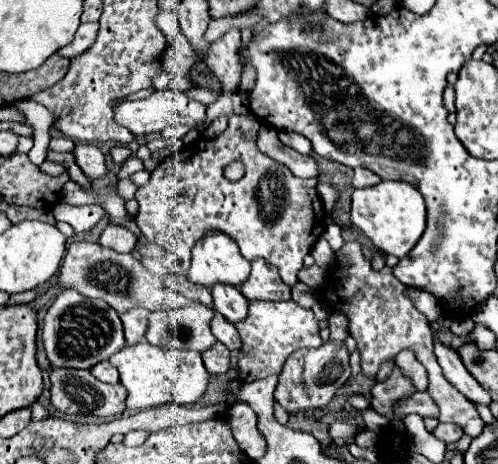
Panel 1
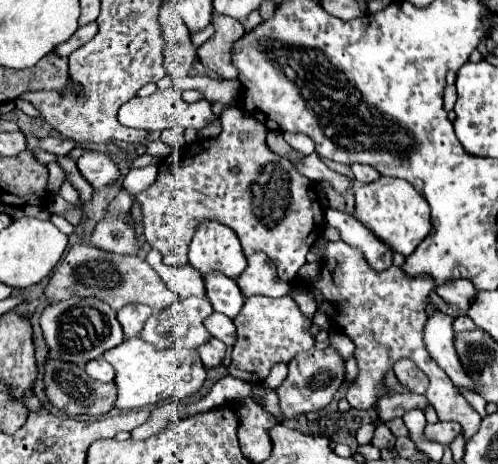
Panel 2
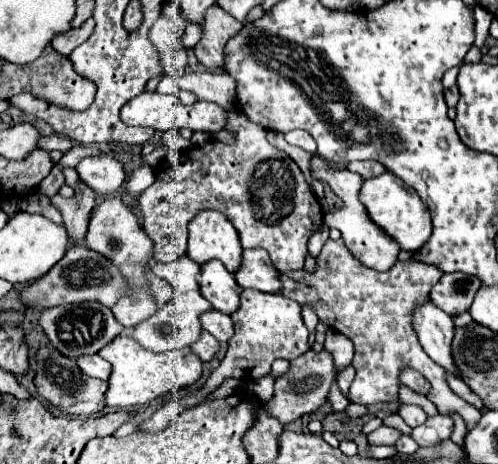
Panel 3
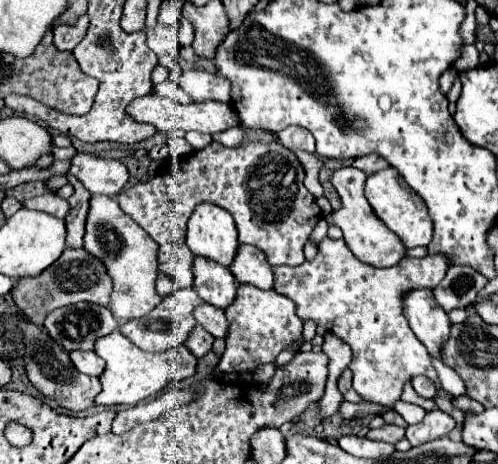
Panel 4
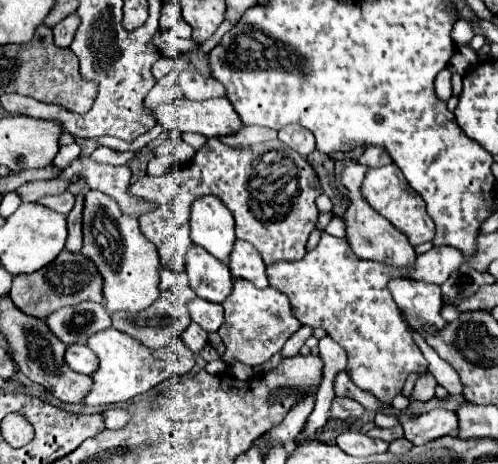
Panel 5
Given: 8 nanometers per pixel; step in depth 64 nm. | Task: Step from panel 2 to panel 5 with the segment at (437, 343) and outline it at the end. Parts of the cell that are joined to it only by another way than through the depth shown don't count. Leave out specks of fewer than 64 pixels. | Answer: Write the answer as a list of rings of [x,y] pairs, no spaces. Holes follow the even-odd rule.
[[[392,280],[390,292],[406,316],[410,328],[418,334],[424,334],[426,328],[444,330],[448,324],[442,316],[442,298],[438,284],[424,284],[414,280]]]

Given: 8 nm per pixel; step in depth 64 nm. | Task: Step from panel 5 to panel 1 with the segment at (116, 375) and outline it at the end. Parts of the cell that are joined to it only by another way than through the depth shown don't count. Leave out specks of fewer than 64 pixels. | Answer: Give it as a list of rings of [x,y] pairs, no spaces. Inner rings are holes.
[[[142,340],[136,346],[126,346],[110,364],[118,368],[120,382],[128,390],[128,408],[142,410],[162,404],[196,404],[208,386],[208,372],[202,364],[202,356],[190,350],[164,350]]]

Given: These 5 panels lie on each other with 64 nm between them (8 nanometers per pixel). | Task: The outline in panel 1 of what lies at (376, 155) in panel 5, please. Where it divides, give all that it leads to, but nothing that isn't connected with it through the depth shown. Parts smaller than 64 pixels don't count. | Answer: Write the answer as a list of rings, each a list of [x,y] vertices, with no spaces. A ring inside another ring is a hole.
[[[356,168],[350,186],[352,186],[352,188],[368,188],[368,186],[374,186],[374,184],[378,184],[378,182],[380,182],[380,176],[376,176],[372,170]]]

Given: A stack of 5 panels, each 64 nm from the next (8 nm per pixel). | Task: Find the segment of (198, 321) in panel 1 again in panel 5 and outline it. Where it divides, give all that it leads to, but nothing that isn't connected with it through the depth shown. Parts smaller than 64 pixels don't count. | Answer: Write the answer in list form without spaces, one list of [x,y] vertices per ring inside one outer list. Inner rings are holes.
[[[176,286],[174,290],[164,290],[160,294],[160,298],[156,300],[156,304],[152,304],[152,308],[146,308],[144,312],[140,312],[140,316],[112,314],[112,328],[126,332],[128,336],[138,340],[146,348],[164,348],[172,342],[172,338],[184,334],[184,330],[192,322],[190,314],[188,314],[188,302],[194,298],[196,298],[196,294],[192,292],[190,286]]]

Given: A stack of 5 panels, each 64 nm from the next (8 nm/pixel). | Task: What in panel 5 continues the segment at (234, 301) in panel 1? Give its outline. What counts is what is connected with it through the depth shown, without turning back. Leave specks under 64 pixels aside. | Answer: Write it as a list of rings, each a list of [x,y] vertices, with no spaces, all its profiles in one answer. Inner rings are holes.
[[[190,246],[186,258],[186,276],[198,298],[222,304],[232,292],[232,274],[226,264],[208,256],[202,248]]]

